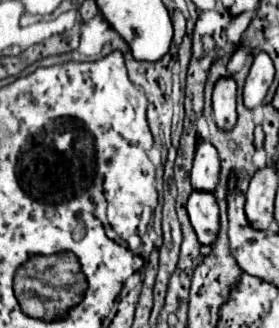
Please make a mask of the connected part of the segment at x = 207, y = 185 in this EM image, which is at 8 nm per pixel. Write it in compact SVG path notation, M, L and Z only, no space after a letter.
M202 141L196 149L194 165L190 171L190 181L194 191L214 191L218 185L220 175L220 159L218 151L212 147L212 143Z

